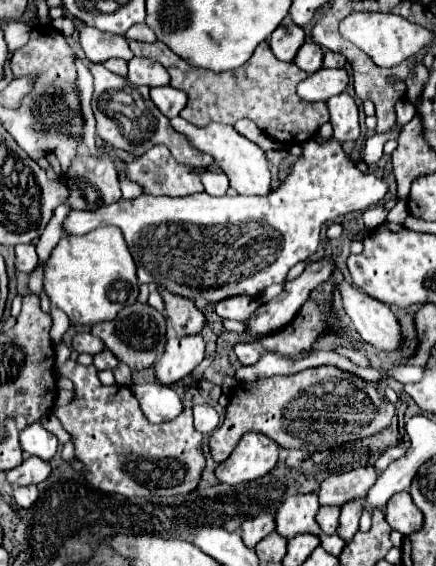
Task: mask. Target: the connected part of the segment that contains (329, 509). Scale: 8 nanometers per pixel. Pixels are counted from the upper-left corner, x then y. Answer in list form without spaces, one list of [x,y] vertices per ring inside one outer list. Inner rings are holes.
[[[321,506],[317,512],[317,524],[325,534],[335,534],[339,522],[339,508],[335,506]]]

